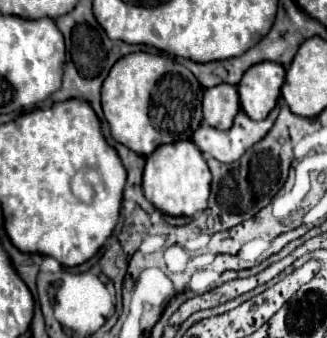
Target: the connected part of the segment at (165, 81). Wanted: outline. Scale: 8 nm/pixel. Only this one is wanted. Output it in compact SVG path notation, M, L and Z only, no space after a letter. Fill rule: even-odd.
M133 52L115 62L103 82L101 100L113 140L141 156L149 156L161 144L191 140L203 120L203 86L183 64L161 54Z

